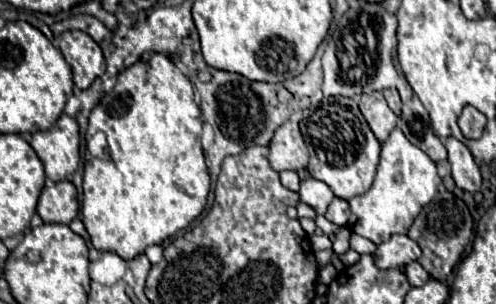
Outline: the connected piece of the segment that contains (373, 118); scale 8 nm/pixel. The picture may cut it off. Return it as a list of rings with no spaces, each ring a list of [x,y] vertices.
[[[381,92],[361,94],[361,98],[359,98],[359,110],[365,116],[367,124],[371,126],[373,134],[377,136],[377,140],[385,142],[389,132],[391,132],[391,128],[397,126],[397,116],[387,106],[383,94]]]

